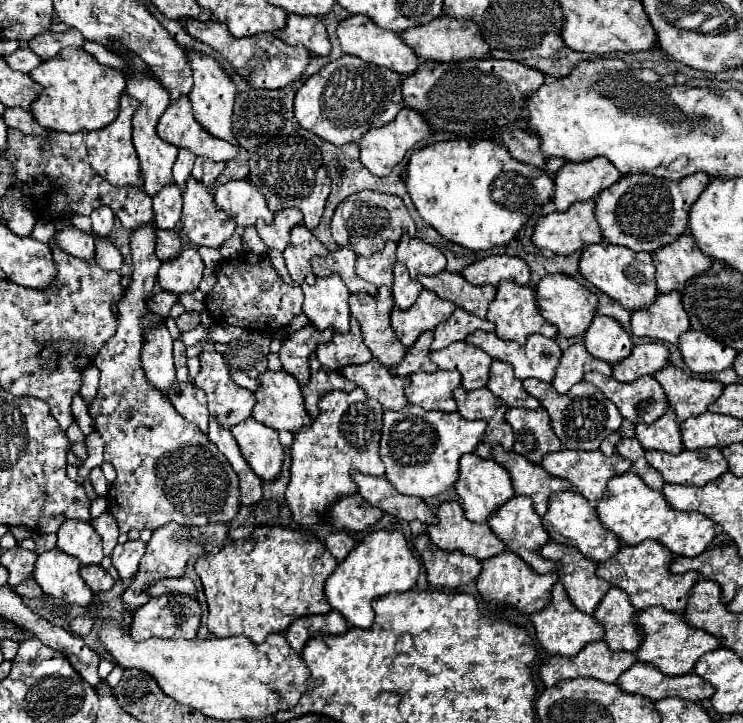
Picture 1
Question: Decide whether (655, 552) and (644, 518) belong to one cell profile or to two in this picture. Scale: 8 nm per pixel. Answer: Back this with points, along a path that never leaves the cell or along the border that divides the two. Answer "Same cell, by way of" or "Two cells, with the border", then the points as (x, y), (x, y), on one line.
Two cells, with the border (622, 546), (633, 546), (644, 543), (646, 540), (655, 540), (667, 547), (671, 553), (674, 553), (674, 556)

